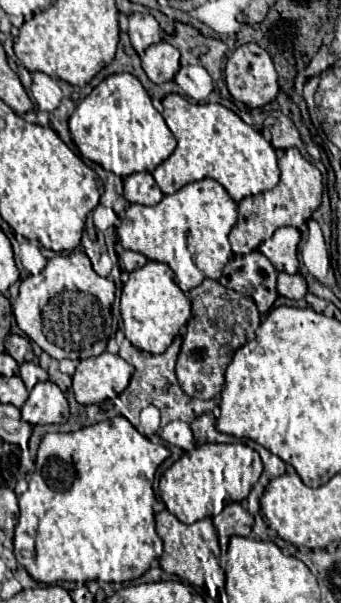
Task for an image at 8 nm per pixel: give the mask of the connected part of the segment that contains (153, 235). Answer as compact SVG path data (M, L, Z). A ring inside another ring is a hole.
M204 178L200 182L190 182L184 188L180 188L172 196L164 196L156 206L142 206L142 204L130 204L126 210L126 216L122 224L116 228L118 240L124 250L132 250L138 254L144 254L148 260L164 262L168 264L174 274L178 286L188 292L190 288L198 286L204 278L218 280L222 276L222 268L228 262L232 250L228 242L228 232L236 224L236 202L228 196L228 192L212 178Z

